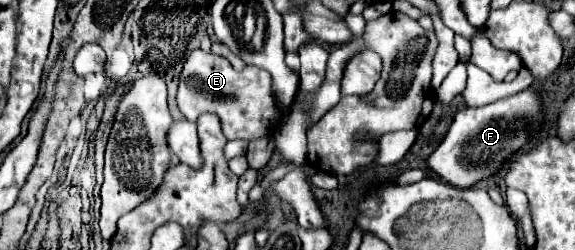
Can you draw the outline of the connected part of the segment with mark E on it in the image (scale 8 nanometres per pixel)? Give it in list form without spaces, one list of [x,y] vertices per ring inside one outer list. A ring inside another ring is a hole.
[[[201,48],[193,50],[183,64],[177,106],[191,122],[195,122],[203,112],[217,114],[227,140],[259,140],[281,122],[281,110],[275,102],[273,78],[267,70],[255,64],[247,64],[241,72],[237,72],[227,58],[205,52]]]

